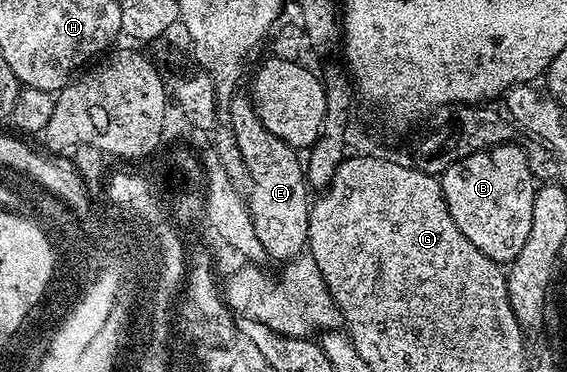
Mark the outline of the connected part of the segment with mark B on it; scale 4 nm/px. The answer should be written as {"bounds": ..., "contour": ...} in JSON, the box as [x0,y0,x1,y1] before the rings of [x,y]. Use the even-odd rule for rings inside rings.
{"bounds":[440,142,536,266],"contour":[[[518,142],[497,144],[494,148],[485,148],[476,154],[468,154],[468,158],[460,158],[448,170],[440,174],[444,202],[448,202],[448,212],[456,222],[456,228],[480,254],[488,254],[497,264],[506,266],[520,254],[524,241],[532,230],[532,202],[536,191],[535,173],[530,167],[530,159],[526,157],[526,148]]]}

